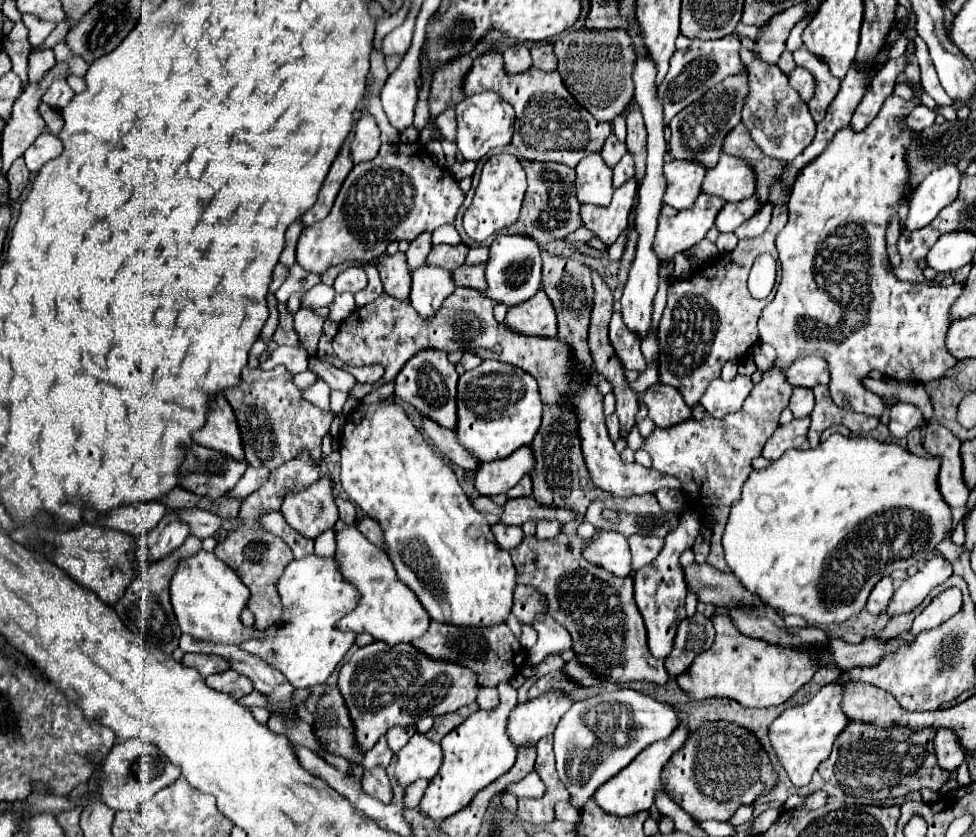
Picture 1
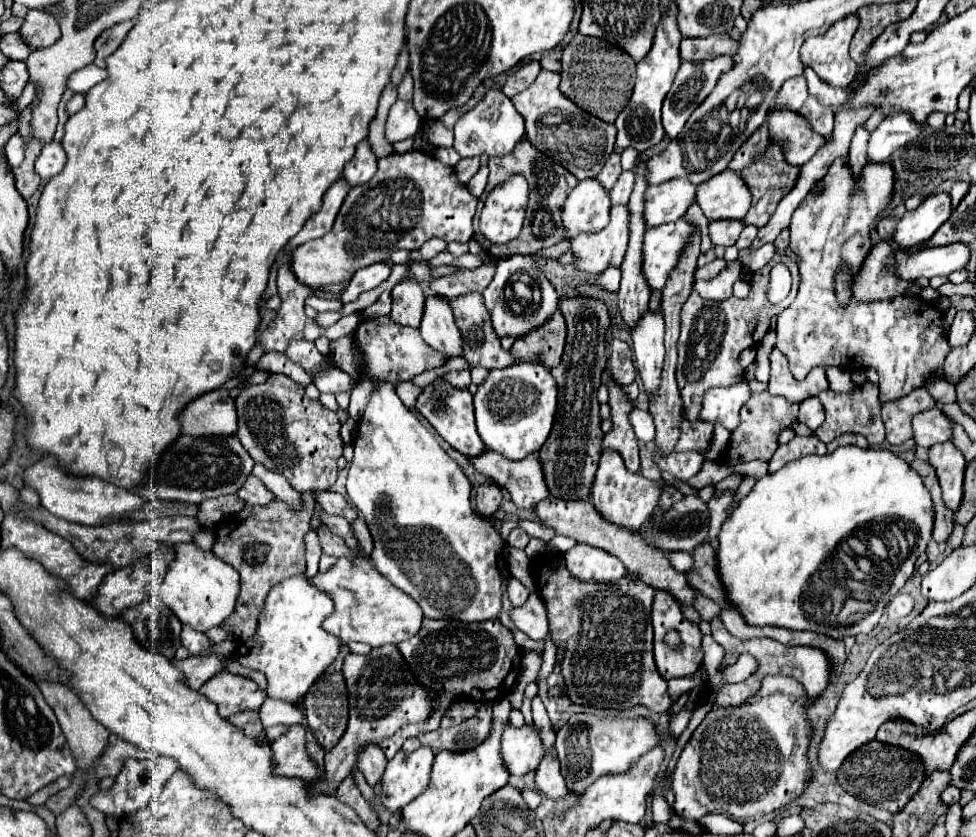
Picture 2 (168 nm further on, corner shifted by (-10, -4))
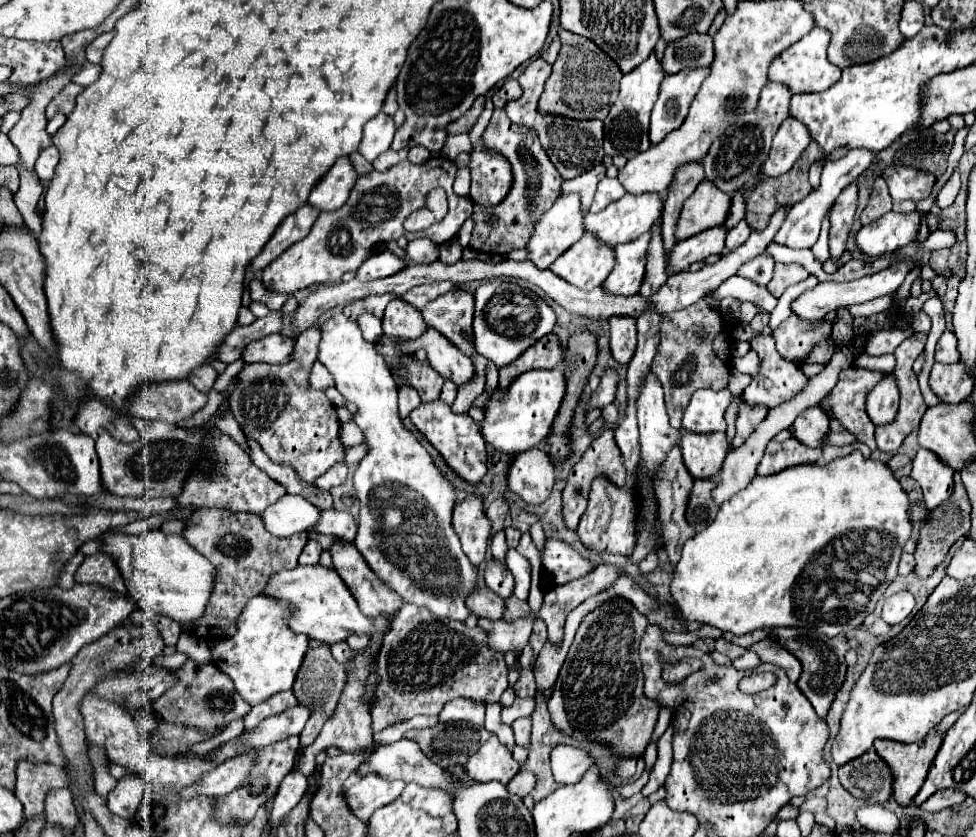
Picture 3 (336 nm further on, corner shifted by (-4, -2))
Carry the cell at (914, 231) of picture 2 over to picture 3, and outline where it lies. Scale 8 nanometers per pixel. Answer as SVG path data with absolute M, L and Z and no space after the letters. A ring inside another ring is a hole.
M886 213L878 221L862 227L856 235L858 247L870 257L882 257L894 249L914 241L920 233L924 213Z

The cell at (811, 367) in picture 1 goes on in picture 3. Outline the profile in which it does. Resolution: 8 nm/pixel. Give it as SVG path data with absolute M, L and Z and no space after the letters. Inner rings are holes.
M756 335L750 341L750 347L760 355L762 375L772 381L770 387L764 387L760 379L754 379L744 389L742 397L750 405L766 405L772 409L784 401L790 401L808 385L804 371L778 355L772 335Z

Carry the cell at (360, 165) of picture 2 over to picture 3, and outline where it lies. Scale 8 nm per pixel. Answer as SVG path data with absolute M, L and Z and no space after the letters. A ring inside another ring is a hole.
M340 157L334 167L316 183L308 197L308 203L322 211L334 211L346 203L356 179L358 173L350 157Z

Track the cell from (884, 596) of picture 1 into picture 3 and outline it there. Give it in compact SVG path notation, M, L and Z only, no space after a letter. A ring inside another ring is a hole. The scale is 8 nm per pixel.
M898 591L890 597L884 599L884 607L882 607L882 619L888 625L896 625L900 621L904 621L910 611L914 609L914 597L910 591Z

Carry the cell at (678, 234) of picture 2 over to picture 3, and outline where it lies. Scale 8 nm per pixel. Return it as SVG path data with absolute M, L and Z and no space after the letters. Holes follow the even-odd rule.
M652 231L640 235L636 241L620 243L614 247L616 267L612 269L612 273L604 281L604 287L610 293L636 295L640 291L650 241L652 241Z

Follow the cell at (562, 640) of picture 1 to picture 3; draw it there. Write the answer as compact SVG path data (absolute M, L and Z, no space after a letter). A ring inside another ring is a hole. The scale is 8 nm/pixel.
M476 587L476 593L468 597L468 607L472 609L472 613L486 619L502 619L506 613L504 599L496 597L496 593L486 587Z

